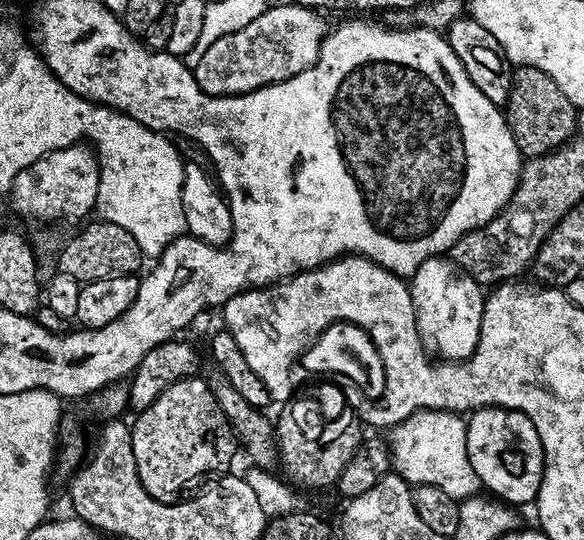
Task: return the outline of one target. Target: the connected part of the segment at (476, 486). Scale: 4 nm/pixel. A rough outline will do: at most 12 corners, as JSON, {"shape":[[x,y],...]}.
{"shape":[[416,412],[390,429],[393,471],[456,501],[482,488],[465,417]]}

